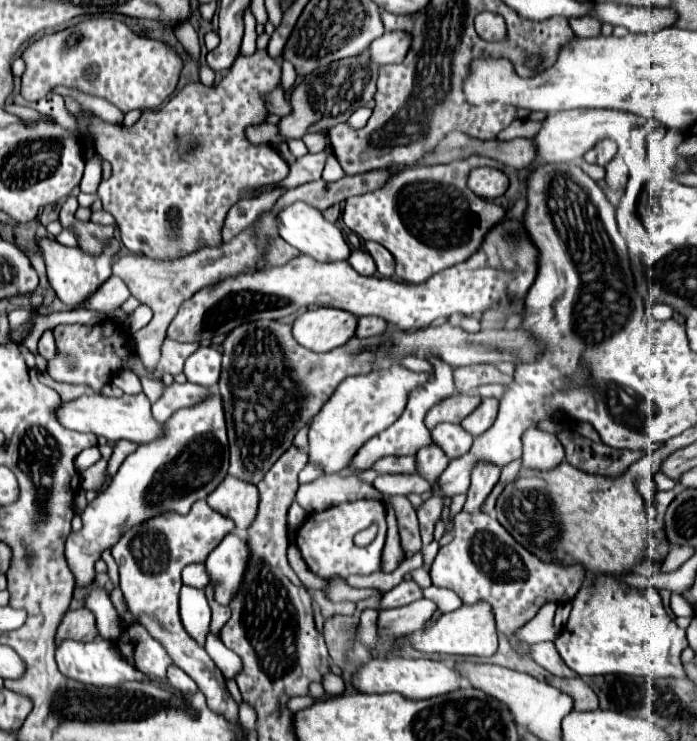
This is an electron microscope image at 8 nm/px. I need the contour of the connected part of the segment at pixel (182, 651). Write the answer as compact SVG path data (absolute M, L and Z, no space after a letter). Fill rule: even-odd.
M206 501L194 503L190 513L160 513L140 525L128 529L112 547L112 557L120 569L120 589L124 599L138 615L138 621L156 637L162 639L174 663L184 669L204 693L212 711L222 711L226 719L238 719L238 705L226 689L222 671L214 665L204 647L200 647L184 629L178 613L180 597L180 571L190 563L202 563L210 551L234 529L234 521L214 511Z

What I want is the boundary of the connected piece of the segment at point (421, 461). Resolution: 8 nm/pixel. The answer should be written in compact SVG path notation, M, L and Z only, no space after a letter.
M428 445L422 447L418 453L418 465L422 467L422 477L428 479L430 483L434 483L438 479L438 475L448 467L448 457L444 455L444 451L438 445Z

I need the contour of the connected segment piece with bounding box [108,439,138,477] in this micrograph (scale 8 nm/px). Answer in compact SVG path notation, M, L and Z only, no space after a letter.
M116 441L116 445L114 445L114 453L112 453L112 457L110 457L110 461L108 461L108 475L112 477L112 475L116 475L116 471L118 471L118 467L122 465L122 461L136 449L138 445L136 443L130 443L130 441Z

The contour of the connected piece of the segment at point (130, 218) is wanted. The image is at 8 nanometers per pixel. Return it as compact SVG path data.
M256 51L250 57L238 57L230 73L214 87L202 83L186 85L160 111L144 111L132 129L110 125L98 117L92 119L96 151L112 163L112 177L102 181L98 195L104 209L118 221L120 239L128 251L142 253L154 259L178 259L204 245L222 243L220 229L228 209L240 199L244 189L278 183L288 175L286 161L270 145L252 145L244 129L260 123L266 117L262 95L280 83L280 63L270 59L266 51Z

